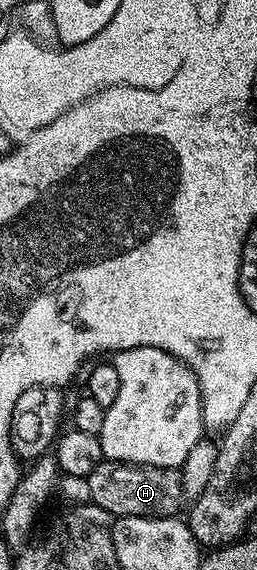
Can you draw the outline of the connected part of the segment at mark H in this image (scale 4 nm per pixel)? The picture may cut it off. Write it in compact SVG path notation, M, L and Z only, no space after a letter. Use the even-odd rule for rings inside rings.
M103 461L90 472L88 477L90 484L91 505L102 508L113 519L118 518L171 518L179 515L180 505L186 502L184 497L184 485L180 470L175 466L143 466L137 462L110 462Z

